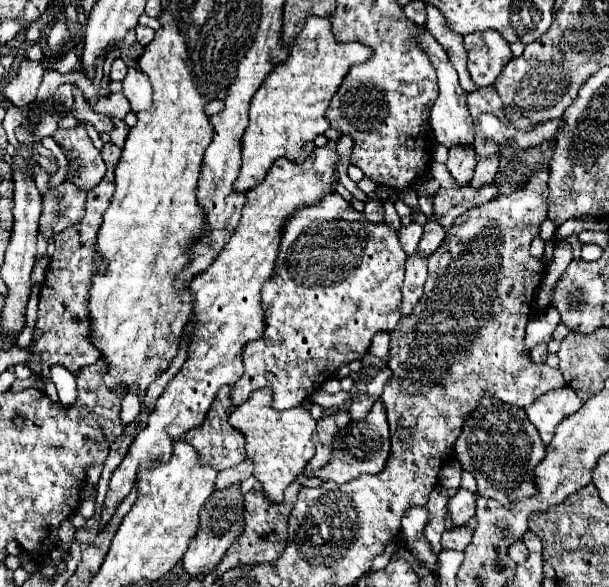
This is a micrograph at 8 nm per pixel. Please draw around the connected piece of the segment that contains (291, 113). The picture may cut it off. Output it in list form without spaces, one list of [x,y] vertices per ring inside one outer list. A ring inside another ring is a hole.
[[[308,17],[292,41],[292,53],[268,73],[250,101],[250,121],[242,135],[242,167],[234,191],[246,193],[256,187],[278,157],[296,161],[302,147],[330,127],[324,111],[350,67],[370,57],[372,49],[362,43],[336,43],[326,17]]]

